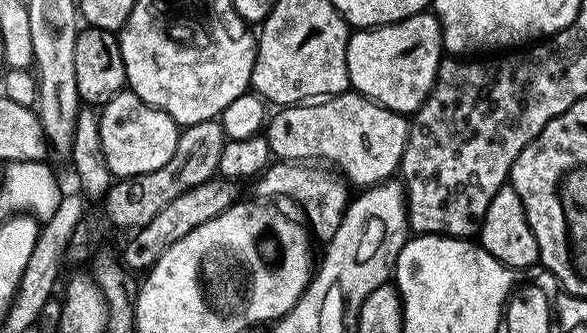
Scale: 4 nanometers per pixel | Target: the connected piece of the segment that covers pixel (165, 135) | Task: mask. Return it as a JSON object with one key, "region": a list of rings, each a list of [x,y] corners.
{"region":[[[124,88],[112,100],[101,107],[98,123],[100,124],[100,144],[104,144],[104,160],[108,160],[111,175],[118,180],[129,180],[156,172],[172,160],[176,152],[180,127],[168,112],[149,106],[140,96]]]}

